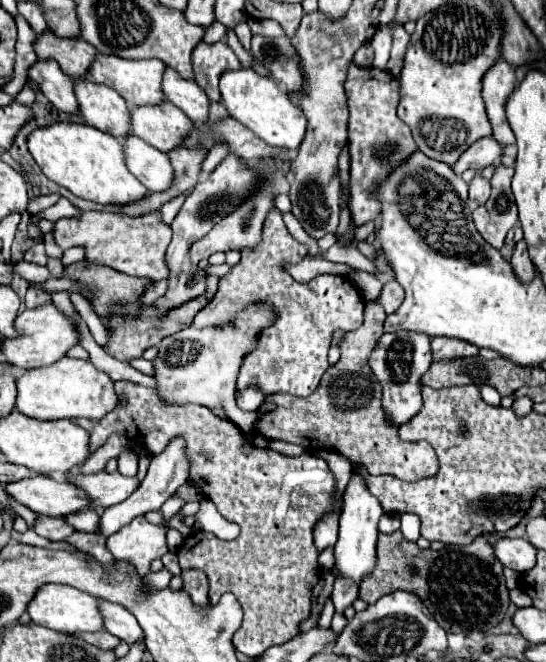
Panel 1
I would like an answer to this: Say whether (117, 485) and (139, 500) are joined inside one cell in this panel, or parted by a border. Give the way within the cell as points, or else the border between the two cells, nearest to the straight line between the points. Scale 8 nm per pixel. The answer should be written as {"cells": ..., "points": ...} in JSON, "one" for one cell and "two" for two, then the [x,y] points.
{"cells":"two","points":[[101,511],[109,506],[120,504],[123,500],[129,498],[139,487],[140,481]]}

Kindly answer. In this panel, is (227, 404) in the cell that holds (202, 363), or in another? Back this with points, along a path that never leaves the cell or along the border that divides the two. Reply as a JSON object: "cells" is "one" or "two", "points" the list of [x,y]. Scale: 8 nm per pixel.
{"cells":"one","points":[[213,385]]}

